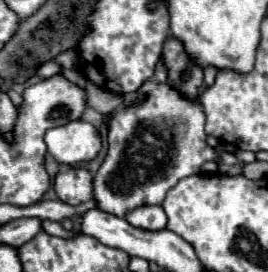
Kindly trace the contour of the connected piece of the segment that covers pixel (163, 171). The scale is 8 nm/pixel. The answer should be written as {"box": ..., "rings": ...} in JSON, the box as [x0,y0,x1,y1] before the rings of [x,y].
{"box":[94,59,238,217],"rings":[[[160,59],[156,73],[152,79],[148,79],[140,89],[140,95],[148,95],[148,103],[142,103],[140,107],[122,107],[116,109],[110,117],[110,131],[108,131],[108,155],[104,163],[100,165],[96,177],[94,177],[94,199],[98,201],[98,207],[102,211],[112,211],[112,215],[124,217],[126,211],[140,207],[140,205],[160,205],[166,197],[166,193],[182,179],[200,173],[200,167],[206,161],[220,161],[226,165],[238,163],[235,154],[218,153],[216,149],[208,147],[206,133],[204,133],[204,111],[198,105],[198,101],[188,103],[188,99],[180,99],[172,87],[168,87],[168,79],[164,79],[164,61]]]}

